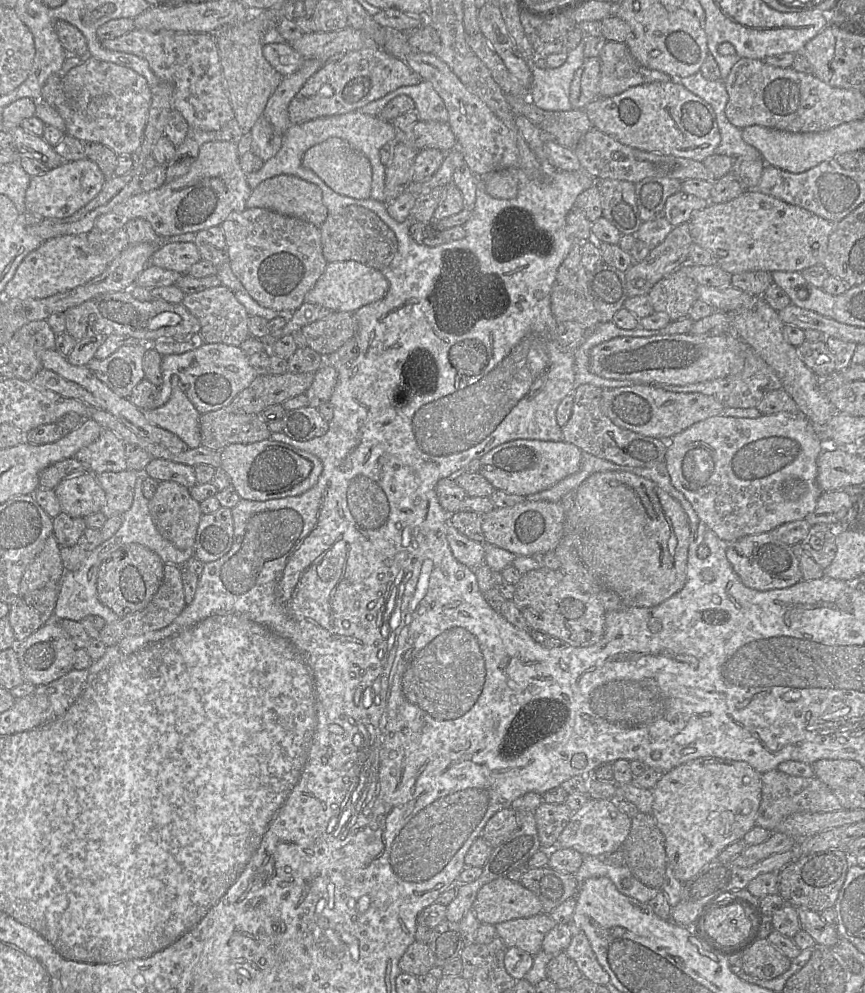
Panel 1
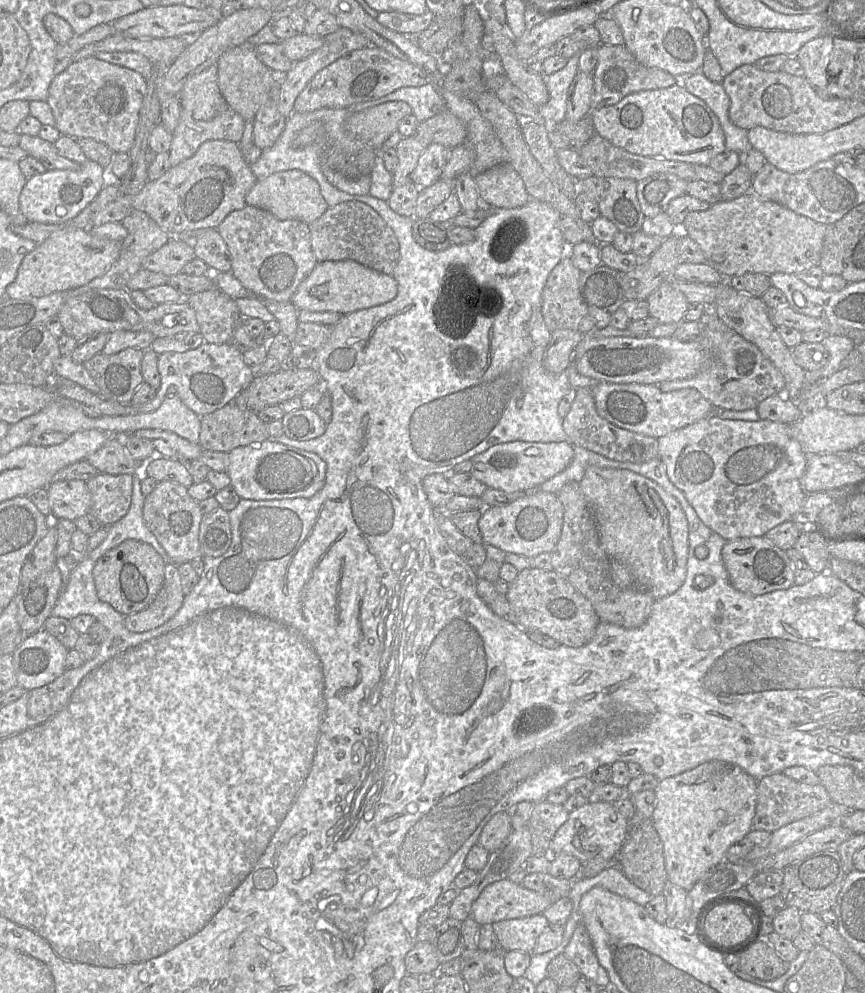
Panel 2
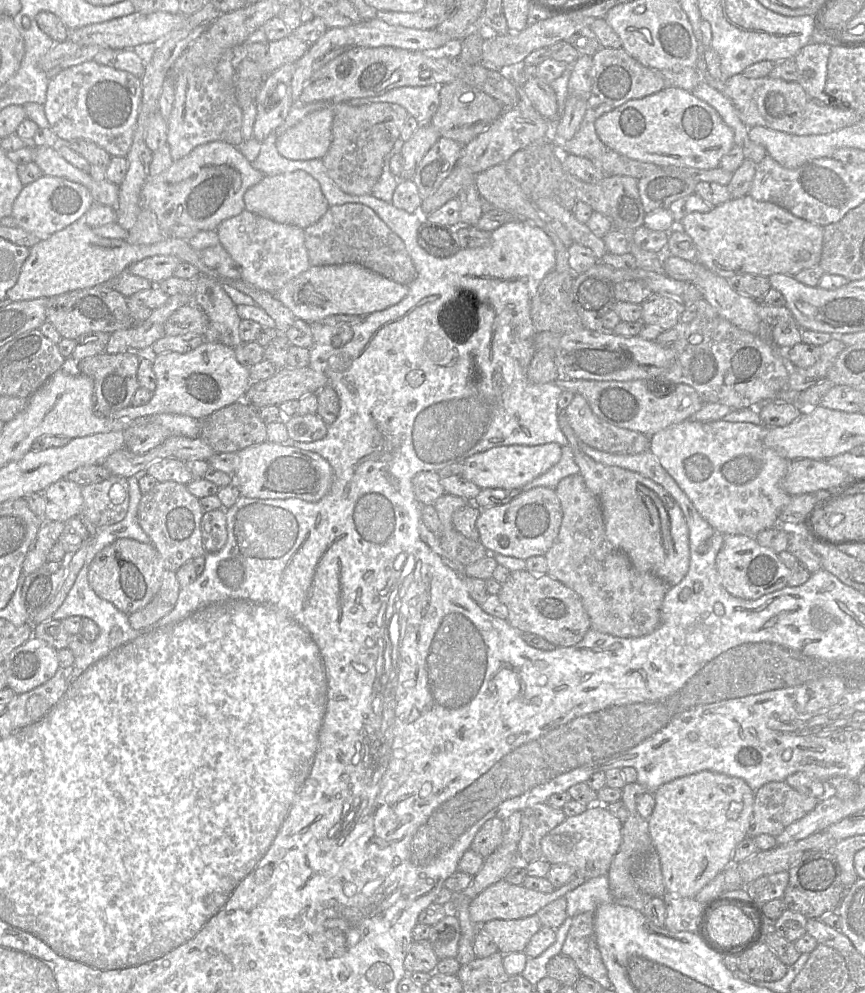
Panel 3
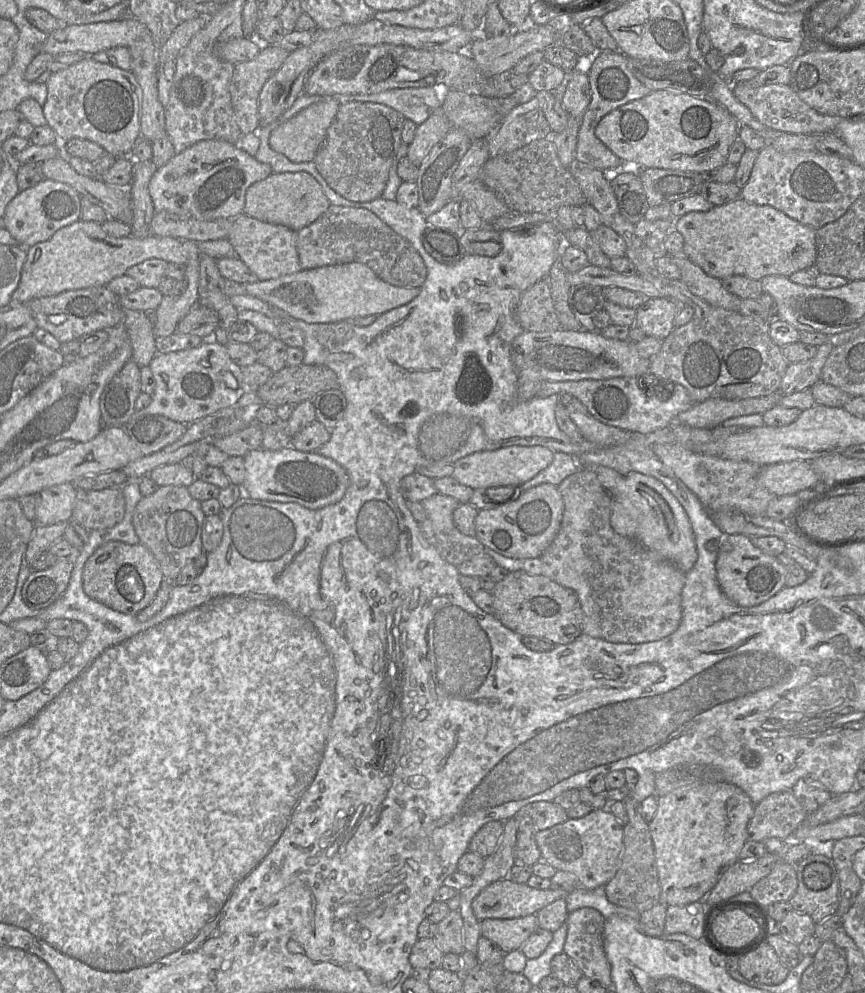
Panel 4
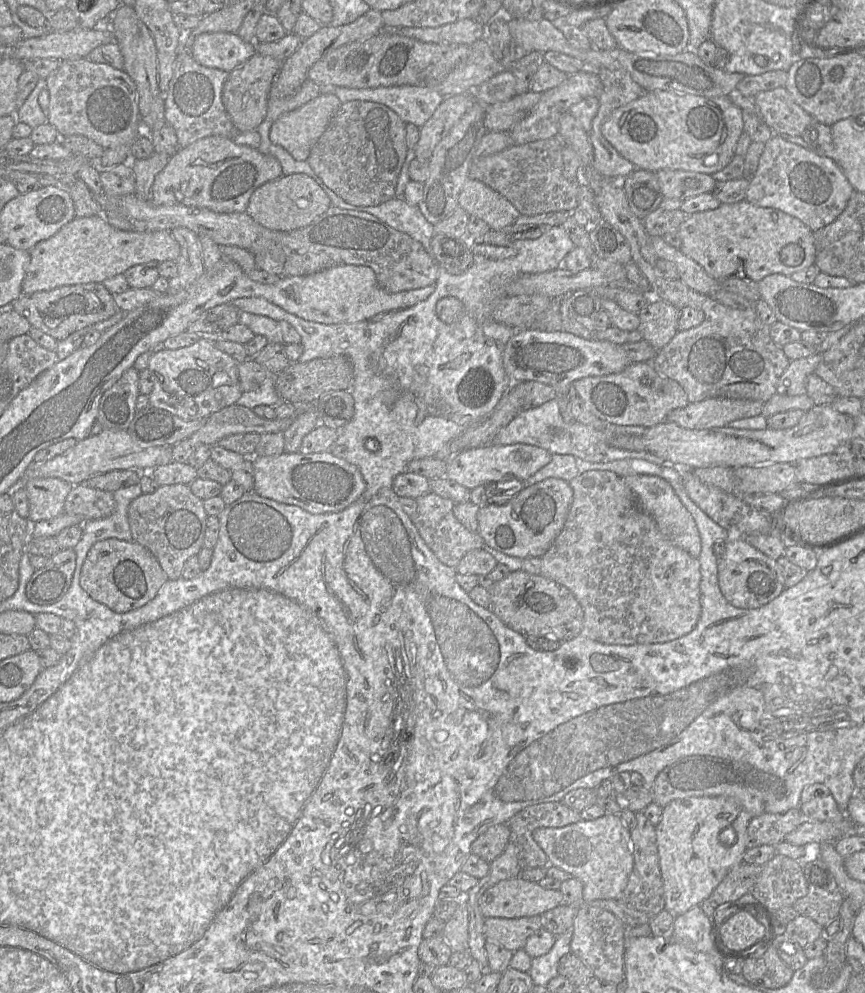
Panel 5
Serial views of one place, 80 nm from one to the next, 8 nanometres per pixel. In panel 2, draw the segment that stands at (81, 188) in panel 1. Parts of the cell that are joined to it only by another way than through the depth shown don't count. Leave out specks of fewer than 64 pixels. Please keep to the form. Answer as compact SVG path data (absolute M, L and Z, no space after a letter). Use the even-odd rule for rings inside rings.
M88 160L76 170L47 170L27 179L19 196L19 210L29 222L63 224L76 217L109 180L108 170Z

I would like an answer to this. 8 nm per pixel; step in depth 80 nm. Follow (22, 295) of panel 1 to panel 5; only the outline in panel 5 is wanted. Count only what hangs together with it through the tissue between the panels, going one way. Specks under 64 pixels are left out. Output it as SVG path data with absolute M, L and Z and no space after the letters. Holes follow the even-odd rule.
M100 214L75 217L49 239L37 243L30 251L30 262L22 282L22 293L50 291L63 286L102 283L129 268L150 261L176 261L180 245L171 231L123 231L111 226Z

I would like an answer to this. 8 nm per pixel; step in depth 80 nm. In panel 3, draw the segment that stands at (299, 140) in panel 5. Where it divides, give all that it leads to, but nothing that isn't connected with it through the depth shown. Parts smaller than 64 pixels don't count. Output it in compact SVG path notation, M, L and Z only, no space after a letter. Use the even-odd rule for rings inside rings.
M329 108L306 115L277 138L277 151L290 160L322 159L332 141L334 117Z

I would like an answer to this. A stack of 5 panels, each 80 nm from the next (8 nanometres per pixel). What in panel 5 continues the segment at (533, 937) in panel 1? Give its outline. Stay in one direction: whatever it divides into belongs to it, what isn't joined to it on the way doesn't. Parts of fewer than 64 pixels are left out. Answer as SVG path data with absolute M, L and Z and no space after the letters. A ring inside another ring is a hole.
M540 916L522 918L485 918L486 941L515 952L524 948L528 938L542 929Z

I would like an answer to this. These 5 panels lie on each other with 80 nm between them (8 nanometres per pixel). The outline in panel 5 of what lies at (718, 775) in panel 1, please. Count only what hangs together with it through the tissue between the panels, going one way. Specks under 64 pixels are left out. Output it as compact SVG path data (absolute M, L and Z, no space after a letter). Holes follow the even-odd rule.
M722 796L678 799L662 808L660 821L655 826L656 845L663 881L664 909L673 917L699 906L730 870L743 863L747 850L747 827L751 818L736 802Z

